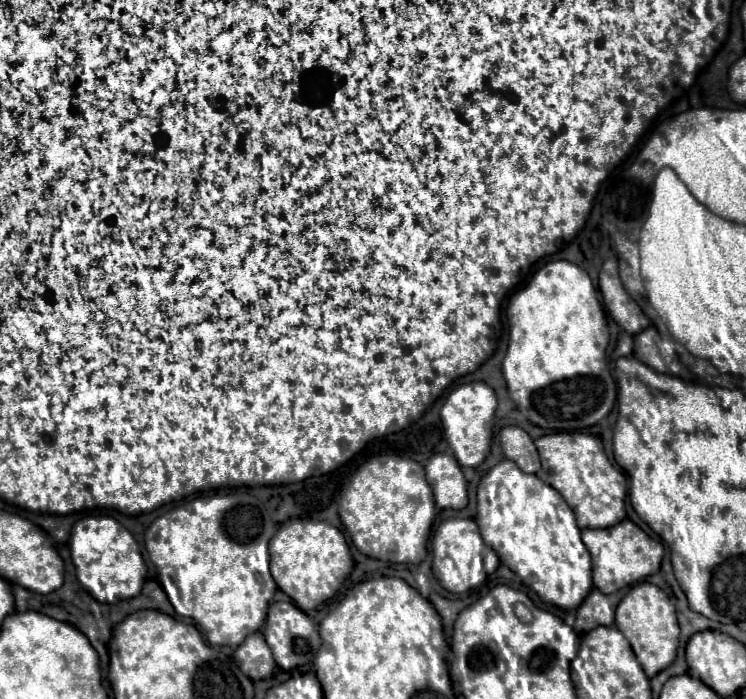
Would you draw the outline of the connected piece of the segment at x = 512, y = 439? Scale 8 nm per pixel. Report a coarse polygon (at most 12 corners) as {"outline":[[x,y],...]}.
{"outline":[[520,427],[500,431],[500,447],[524,473],[540,471],[530,435]]}

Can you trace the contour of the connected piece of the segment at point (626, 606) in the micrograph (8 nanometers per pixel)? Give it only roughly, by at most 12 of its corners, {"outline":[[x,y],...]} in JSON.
{"outline":[[634,585],[616,627],[648,677],[676,659],[676,609],[660,587]]}

